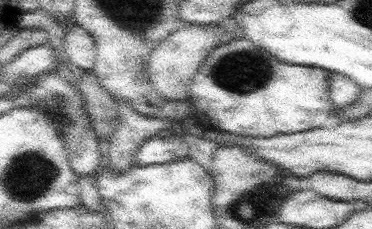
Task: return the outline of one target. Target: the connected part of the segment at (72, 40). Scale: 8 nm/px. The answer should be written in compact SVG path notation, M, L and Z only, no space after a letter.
M75 25L73 29L65 31L65 39L59 43L59 49L63 49L67 59L79 69L87 71L95 67L95 39L81 25Z

